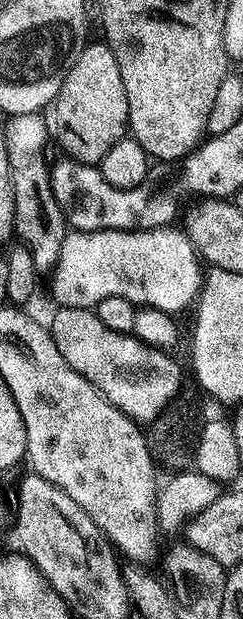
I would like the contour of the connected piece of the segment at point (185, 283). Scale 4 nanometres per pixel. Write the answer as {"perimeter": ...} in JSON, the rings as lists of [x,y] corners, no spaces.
{"perimeter":[[[167,226],[161,228],[153,228],[151,230],[118,230],[118,231],[81,231],[76,230],[73,235],[64,240],[63,250],[59,256],[57,264],[57,276],[59,280],[55,283],[55,291],[59,297],[59,303],[65,307],[85,307],[93,309],[101,301],[105,301],[105,297],[125,297],[131,303],[136,305],[142,305],[147,309],[154,309],[156,311],[166,311],[168,313],[176,313],[175,311],[183,311],[195,298],[199,295],[199,286],[204,286],[205,275],[203,279],[203,271],[199,268],[201,264],[201,255],[195,250],[195,244],[191,242],[191,236],[187,234],[186,230],[179,229],[174,231],[174,226]]]}

